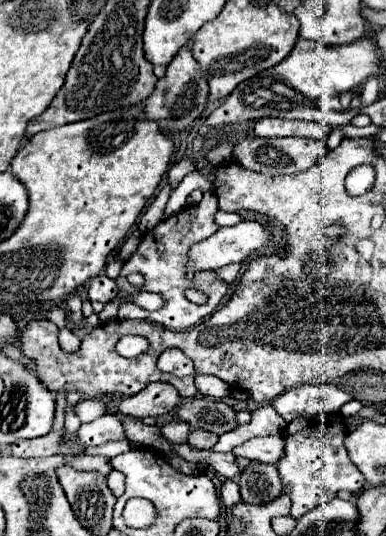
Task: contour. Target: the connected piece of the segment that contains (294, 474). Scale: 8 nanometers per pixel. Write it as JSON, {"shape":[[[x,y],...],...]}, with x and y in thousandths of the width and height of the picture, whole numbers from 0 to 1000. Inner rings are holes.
{"shape":[[[878,772],[769,780],[738,799],[733,813],[738,813],[738,851],[718,866],[718,877],[733,899],[733,918],[749,922],[759,937],[754,963],[764,970],[775,970],[821,940],[863,933],[878,914],[930,918],[940,910],[946,903],[940,884],[904,858],[899,840],[889,832],[899,795]]]}

